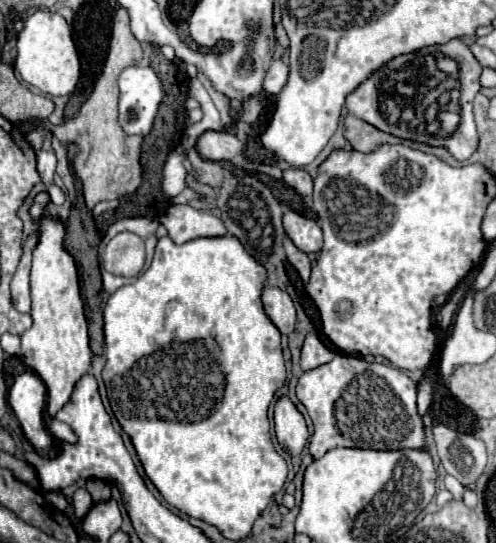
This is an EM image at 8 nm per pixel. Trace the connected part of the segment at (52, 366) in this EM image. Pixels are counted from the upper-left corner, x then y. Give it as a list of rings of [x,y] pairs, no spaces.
[[[41,192],[35,196],[31,216],[39,222],[41,238],[33,250],[31,266],[31,318],[33,324],[21,336],[23,362],[43,380],[47,388],[47,414],[55,416],[73,394],[75,384],[91,368],[91,348],[87,334],[87,318],[83,312],[83,300],[79,294],[79,278],[73,256],[65,250],[65,228],[59,220],[43,218],[43,206],[49,196]]]

